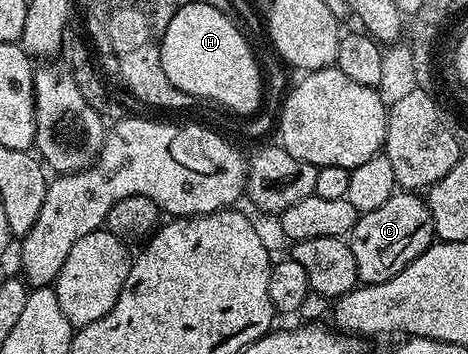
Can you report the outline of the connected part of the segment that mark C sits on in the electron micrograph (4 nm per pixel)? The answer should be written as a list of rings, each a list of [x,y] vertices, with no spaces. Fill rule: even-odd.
[[[395,192],[387,204],[358,217],[347,241],[355,256],[357,277],[362,283],[391,280],[435,241],[428,201],[413,192]]]

